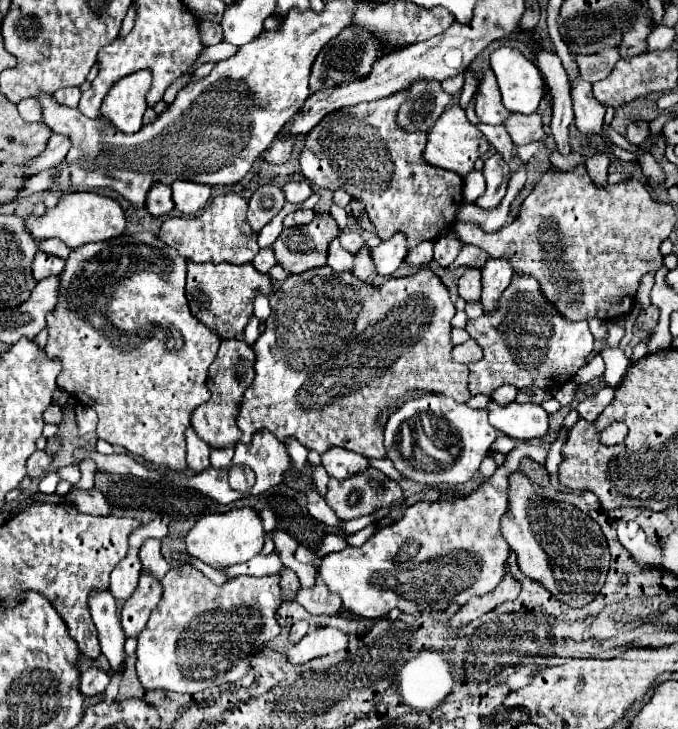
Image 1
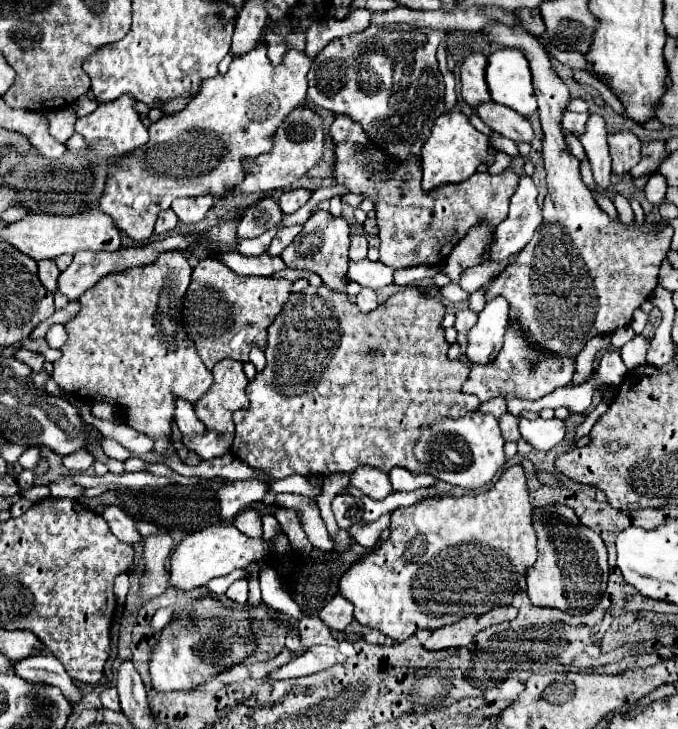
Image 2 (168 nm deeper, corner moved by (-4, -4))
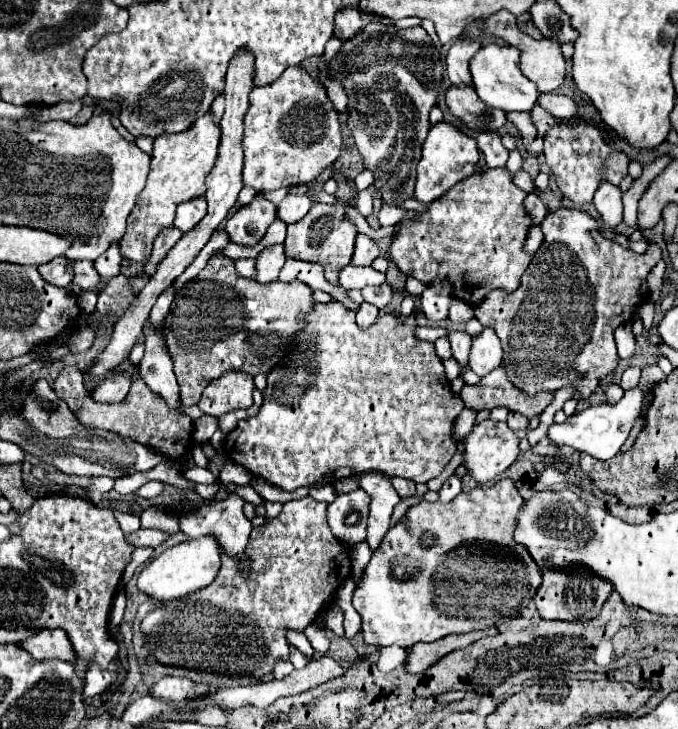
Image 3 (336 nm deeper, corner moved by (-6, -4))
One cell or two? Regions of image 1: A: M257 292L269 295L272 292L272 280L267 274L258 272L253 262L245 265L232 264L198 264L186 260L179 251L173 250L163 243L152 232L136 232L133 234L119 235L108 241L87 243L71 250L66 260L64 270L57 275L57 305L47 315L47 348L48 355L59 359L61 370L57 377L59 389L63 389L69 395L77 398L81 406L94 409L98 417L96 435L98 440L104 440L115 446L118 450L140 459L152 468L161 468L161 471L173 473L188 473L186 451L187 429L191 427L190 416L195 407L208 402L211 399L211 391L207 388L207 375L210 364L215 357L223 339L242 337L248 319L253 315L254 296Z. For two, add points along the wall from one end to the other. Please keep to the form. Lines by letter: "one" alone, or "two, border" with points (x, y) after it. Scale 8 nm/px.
A: two, border (187, 260), (184, 264), (186, 270), (185, 299), (189, 308), (222, 339)

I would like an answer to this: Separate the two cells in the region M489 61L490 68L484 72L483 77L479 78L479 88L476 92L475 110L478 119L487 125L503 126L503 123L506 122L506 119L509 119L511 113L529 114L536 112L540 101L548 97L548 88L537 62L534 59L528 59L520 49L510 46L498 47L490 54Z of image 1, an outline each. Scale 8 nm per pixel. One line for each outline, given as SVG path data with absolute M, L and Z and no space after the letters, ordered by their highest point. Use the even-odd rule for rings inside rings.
M498 47L490 54L490 68L498 82L501 102L505 110L511 113L534 113L543 98L548 97L548 88L544 77L534 59L528 59L525 53L515 47Z
M491 68L479 78L479 88L476 93L475 110L478 119L487 125L503 126L506 119L509 119L511 111L505 110L502 106L498 82Z

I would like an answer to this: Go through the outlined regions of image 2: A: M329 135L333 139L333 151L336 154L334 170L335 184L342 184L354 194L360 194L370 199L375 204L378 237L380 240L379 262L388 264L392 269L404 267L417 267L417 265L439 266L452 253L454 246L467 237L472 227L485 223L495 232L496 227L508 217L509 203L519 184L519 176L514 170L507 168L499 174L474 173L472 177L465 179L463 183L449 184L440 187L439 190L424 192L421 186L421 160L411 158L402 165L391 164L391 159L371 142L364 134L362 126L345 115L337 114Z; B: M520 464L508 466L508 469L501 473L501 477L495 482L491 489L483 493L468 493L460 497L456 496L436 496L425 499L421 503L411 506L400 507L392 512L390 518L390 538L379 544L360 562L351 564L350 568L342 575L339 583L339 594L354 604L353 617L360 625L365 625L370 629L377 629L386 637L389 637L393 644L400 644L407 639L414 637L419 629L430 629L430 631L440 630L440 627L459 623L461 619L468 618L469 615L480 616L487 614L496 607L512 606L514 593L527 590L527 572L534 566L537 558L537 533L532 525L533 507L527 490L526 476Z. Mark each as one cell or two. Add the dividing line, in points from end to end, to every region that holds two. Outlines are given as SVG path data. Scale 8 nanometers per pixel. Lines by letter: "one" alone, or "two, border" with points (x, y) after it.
A: one
B: one

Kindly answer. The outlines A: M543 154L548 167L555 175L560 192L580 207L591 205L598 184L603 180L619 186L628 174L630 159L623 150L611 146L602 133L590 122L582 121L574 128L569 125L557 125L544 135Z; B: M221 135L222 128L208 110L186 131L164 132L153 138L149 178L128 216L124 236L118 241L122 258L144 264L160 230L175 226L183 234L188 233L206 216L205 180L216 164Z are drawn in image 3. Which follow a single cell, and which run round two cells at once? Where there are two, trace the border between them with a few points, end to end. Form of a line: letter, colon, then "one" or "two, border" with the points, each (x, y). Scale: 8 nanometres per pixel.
A: one
B: two, border (202, 196), (180, 202), (175, 208), (173, 225)

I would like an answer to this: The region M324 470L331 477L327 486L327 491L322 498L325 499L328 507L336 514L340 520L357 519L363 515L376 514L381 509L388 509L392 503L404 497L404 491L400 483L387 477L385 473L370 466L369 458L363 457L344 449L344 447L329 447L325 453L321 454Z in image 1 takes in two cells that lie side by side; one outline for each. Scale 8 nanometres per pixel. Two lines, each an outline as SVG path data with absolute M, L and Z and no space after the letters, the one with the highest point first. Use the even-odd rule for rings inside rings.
M329 447L325 453L321 454L321 457L324 470L335 479L348 479L355 475L355 472L364 471L364 468L370 466L369 458L344 447Z
M369 466L364 468L364 471L355 472L355 475L348 479L330 478L327 491L322 498L340 520L351 520L363 517L363 515L371 515L371 513L376 514L383 508L388 509L392 503L402 499L404 494L398 481L387 477L375 467Z

